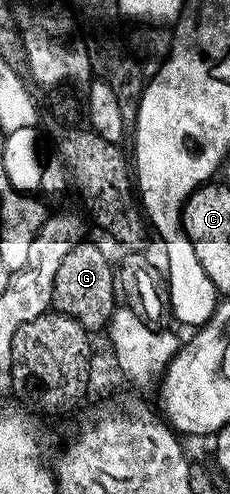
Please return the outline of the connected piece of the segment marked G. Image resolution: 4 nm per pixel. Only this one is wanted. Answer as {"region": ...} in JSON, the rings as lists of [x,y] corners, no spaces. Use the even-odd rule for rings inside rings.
{"region":[[[81,241],[66,253],[62,265],[58,265],[58,273],[54,273],[54,289],[52,290],[52,307],[66,317],[78,321],[85,331],[95,333],[109,326],[112,315],[118,306],[118,275],[114,263],[96,243]]]}

